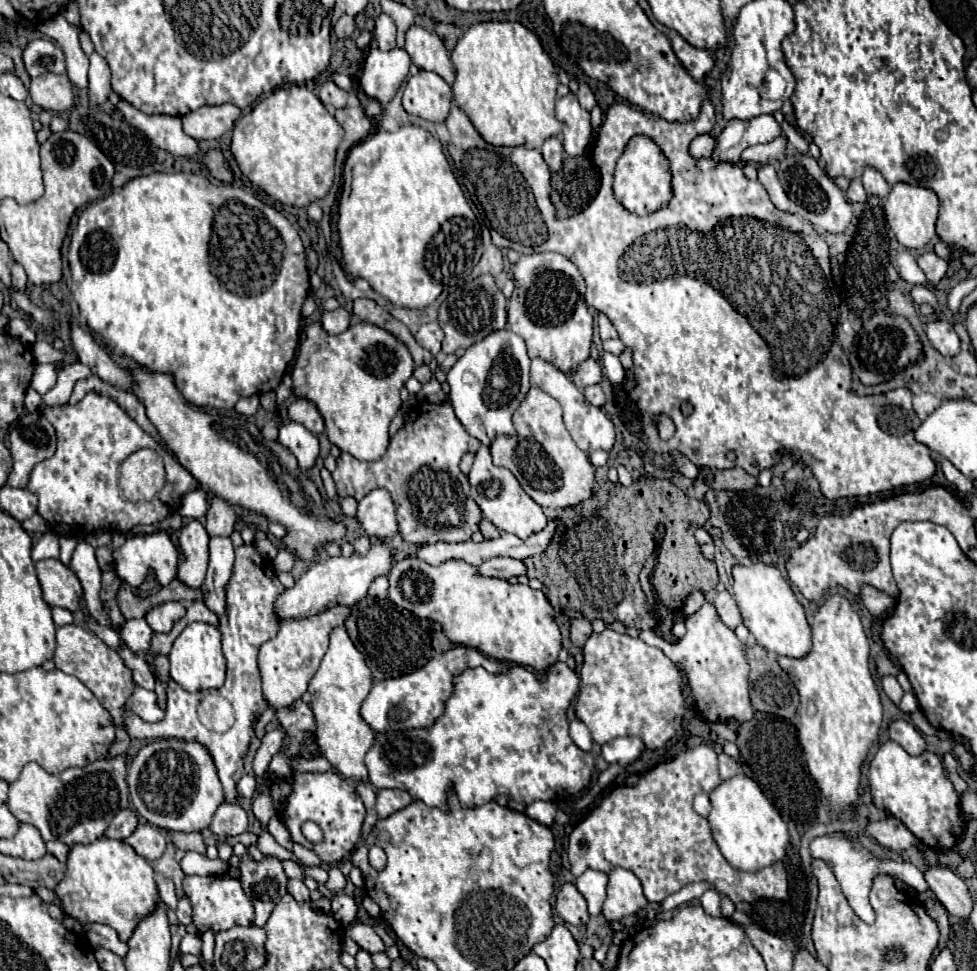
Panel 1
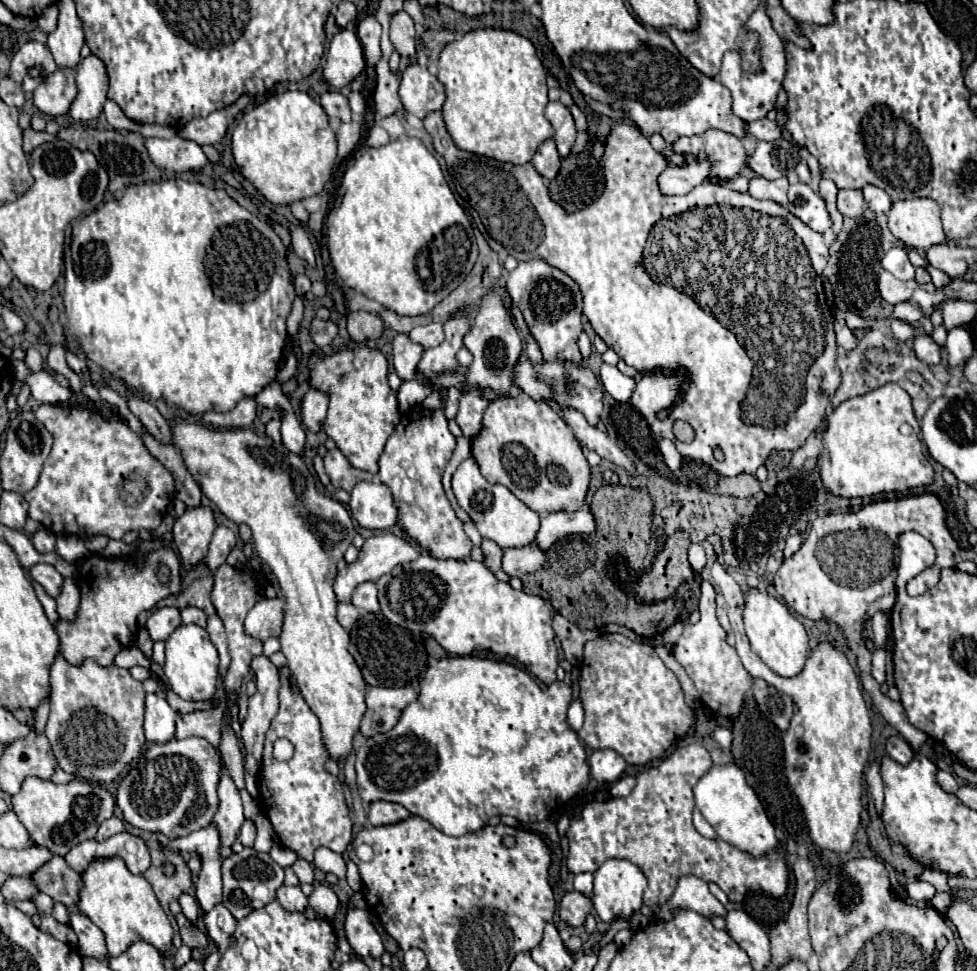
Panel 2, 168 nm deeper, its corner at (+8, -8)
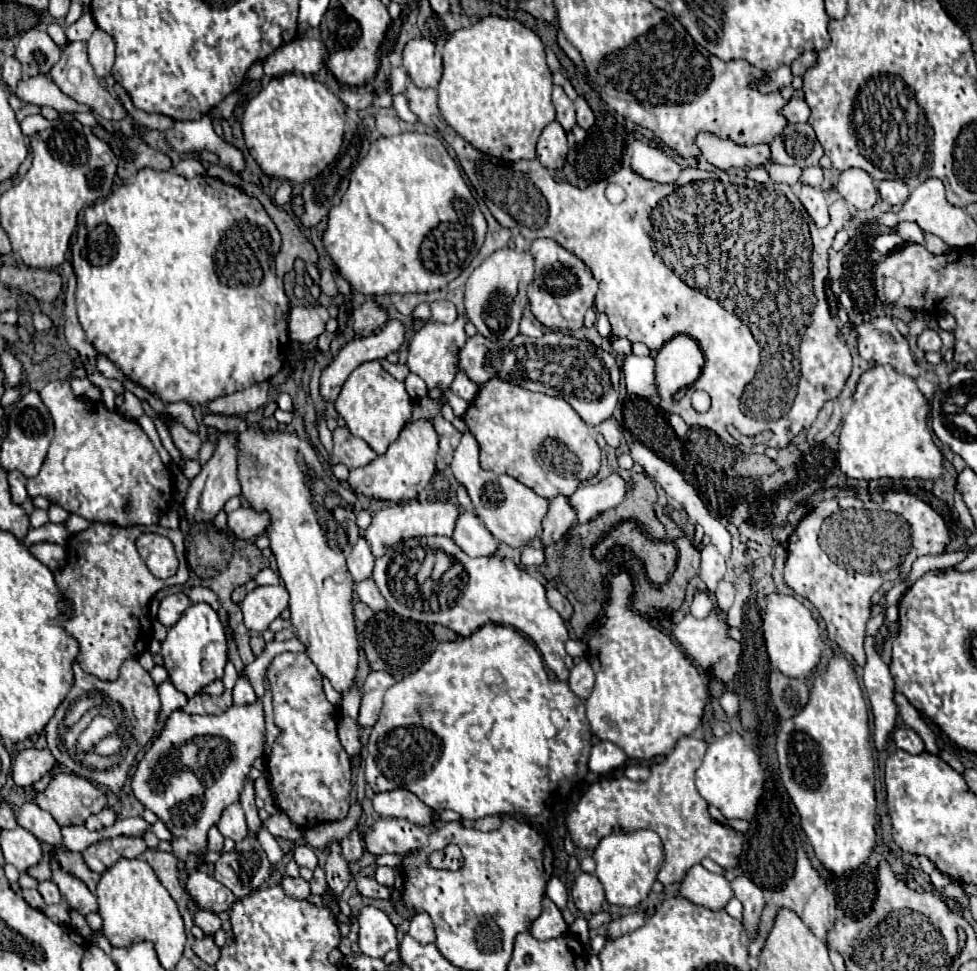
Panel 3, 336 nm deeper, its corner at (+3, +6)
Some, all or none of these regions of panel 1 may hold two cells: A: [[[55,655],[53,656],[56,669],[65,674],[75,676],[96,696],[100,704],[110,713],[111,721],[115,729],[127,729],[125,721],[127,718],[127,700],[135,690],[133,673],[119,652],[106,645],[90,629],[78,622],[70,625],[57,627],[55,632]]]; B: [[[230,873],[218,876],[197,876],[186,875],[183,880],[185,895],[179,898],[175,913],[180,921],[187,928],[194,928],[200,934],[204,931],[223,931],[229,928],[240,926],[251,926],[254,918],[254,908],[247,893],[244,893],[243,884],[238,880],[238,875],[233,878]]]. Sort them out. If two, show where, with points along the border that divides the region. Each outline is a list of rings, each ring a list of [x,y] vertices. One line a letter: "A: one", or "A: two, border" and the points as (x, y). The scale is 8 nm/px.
A: one
B: two, border (184, 895), (191, 906), (193, 925)

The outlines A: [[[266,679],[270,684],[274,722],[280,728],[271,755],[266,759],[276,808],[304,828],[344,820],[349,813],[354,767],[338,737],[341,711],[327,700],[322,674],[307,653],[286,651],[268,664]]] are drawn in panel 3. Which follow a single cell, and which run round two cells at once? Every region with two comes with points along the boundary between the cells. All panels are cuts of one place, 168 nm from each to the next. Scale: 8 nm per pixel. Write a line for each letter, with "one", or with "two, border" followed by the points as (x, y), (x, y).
A: one

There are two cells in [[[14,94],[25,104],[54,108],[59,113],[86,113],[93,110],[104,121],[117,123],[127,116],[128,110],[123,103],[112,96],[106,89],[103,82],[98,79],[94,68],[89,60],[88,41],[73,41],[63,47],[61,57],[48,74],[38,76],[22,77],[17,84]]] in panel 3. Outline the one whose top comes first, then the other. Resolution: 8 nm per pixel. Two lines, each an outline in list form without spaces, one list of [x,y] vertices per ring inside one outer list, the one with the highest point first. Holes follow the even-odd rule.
[[[73,41],[66,44],[61,51],[60,59],[49,71],[49,76],[61,89],[61,92],[81,103],[81,105],[89,106],[90,110],[95,111],[104,121],[113,123],[112,120],[114,120],[114,123],[117,123],[127,118],[127,116],[131,116],[128,114],[128,110],[123,107],[123,103],[117,100],[115,96],[112,96],[105,89],[103,82],[96,76],[89,60],[88,41]]]
[[[48,74],[22,77],[14,94],[25,104],[54,108],[59,113],[86,113],[89,106],[81,105],[70,96],[66,96]]]

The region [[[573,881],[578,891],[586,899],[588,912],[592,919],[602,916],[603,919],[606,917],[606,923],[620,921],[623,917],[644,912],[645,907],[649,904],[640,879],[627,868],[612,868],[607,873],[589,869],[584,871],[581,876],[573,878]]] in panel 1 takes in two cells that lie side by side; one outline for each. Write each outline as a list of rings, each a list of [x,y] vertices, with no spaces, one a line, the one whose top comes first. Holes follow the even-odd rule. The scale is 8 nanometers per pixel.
[[[612,868],[608,875],[607,897],[602,918],[606,923],[620,921],[623,917],[644,912],[649,904],[640,879],[627,868]]]
[[[586,870],[581,876],[573,878],[578,891],[588,904],[588,912],[592,919],[602,916],[604,901],[607,897],[608,875],[598,870]]]

